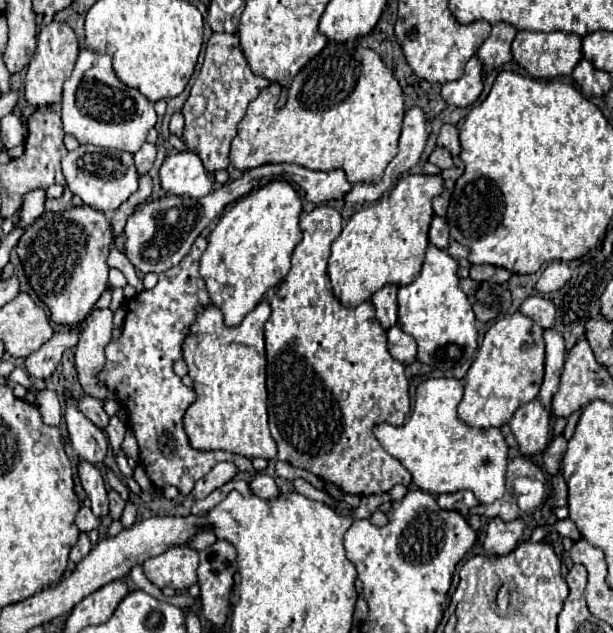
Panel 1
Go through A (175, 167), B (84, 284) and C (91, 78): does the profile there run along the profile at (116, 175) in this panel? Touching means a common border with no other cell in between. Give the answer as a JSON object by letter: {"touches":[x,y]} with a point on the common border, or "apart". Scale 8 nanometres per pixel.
{"A":"apart","B":{"touches":[96,209]},"C":{"touches":[108,147]}}

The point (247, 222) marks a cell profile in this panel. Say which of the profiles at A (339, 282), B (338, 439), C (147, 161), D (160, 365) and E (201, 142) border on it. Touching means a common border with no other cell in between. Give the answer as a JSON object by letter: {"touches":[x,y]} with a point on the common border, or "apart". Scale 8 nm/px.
{"A":"apart","B":{"touches":[290,257]},"C":"apart","D":{"touches":[201,275]},"E":"apart"}

